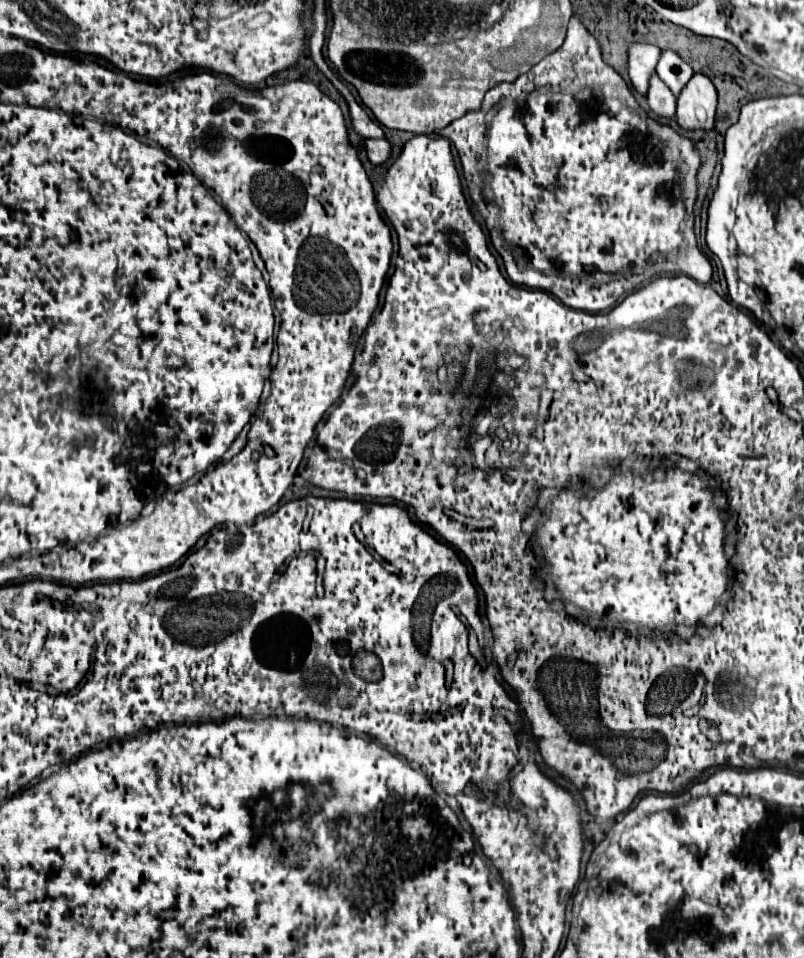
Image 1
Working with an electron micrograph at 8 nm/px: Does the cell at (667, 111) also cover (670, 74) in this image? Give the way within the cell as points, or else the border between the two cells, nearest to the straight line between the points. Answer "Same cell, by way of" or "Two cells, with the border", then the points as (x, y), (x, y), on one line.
Two cells, with the border (655, 74), (658, 74), (663, 84), (666, 84), (671, 94), (674, 94), (674, 97), (677, 98)

